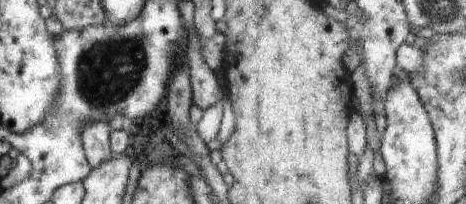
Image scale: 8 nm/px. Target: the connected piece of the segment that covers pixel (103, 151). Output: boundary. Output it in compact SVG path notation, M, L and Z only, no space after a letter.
M88 122L82 129L82 144L91 169L98 168L102 162L111 159L112 149L108 140L110 132L112 128L104 122Z

